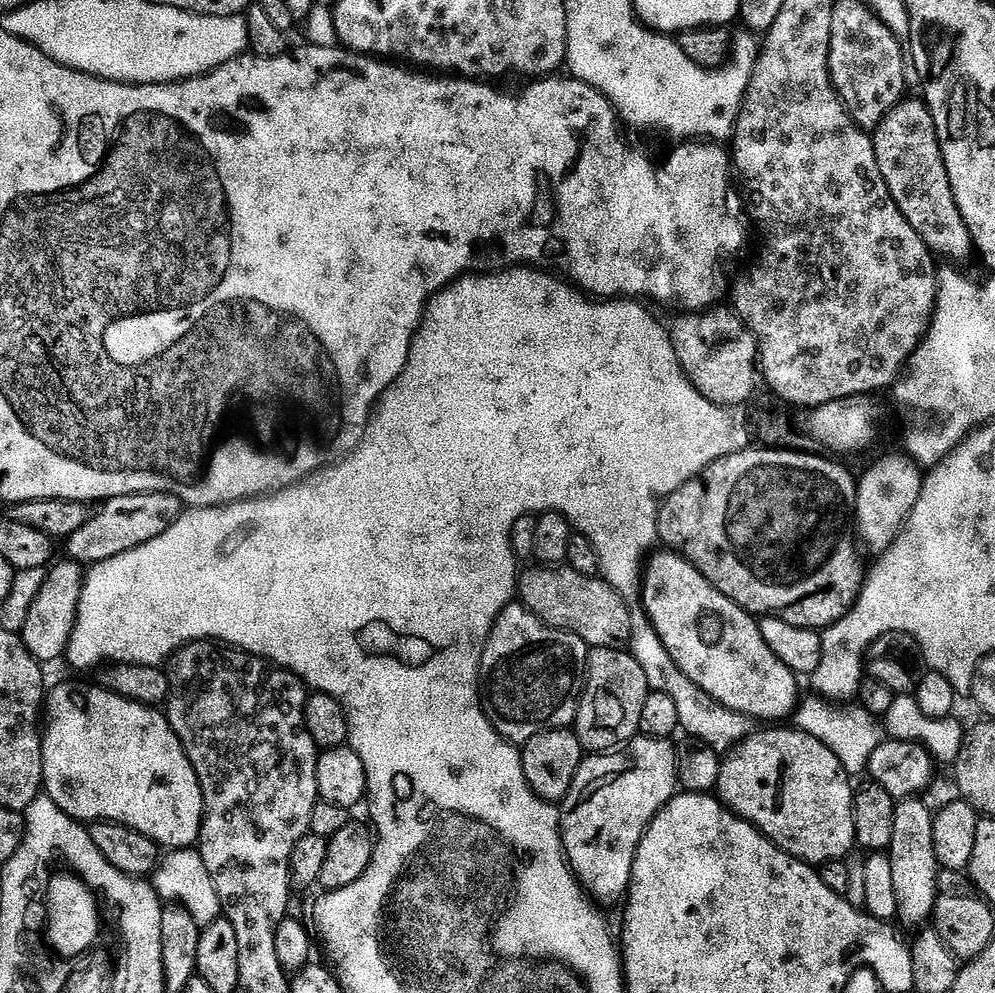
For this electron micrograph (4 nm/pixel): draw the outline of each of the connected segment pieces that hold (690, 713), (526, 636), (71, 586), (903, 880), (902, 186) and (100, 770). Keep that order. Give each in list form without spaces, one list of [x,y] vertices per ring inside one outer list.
[[[633,611],[632,623],[631,654],[638,662],[638,666],[642,666],[649,689],[658,694],[666,694],[674,702],[675,709],[678,710],[678,722],[683,735],[706,742],[706,746],[710,746],[721,754],[731,752],[736,745],[742,743],[750,734],[749,717],[729,708],[724,708],[722,702],[718,702],[713,696],[706,694],[706,690],[699,688],[683,672],[674,662],[674,658],[669,654],[662,638],[652,628],[643,611]]]
[[[513,602],[503,608],[492,627],[492,634],[488,637],[488,645],[484,647],[484,657],[480,663],[488,720],[495,726],[496,733],[505,740],[522,746],[530,738],[534,738],[539,732],[547,732],[549,728],[571,729],[580,709],[580,697],[584,694],[589,651],[588,644],[582,642],[582,638],[542,623],[523,604]]]
[[[65,560],[55,563],[48,572],[47,580],[30,608],[26,626],[20,633],[24,645],[33,657],[42,664],[52,662],[67,653],[68,644],[76,626],[77,609],[80,606],[81,592],[86,579],[85,569],[79,561]]]
[[[904,798],[896,805],[894,818],[894,838],[890,855],[894,870],[894,898],[898,898],[896,915],[899,923],[908,928],[919,929],[933,919],[938,903],[938,891],[942,869],[934,854],[934,830],[932,829],[933,809],[916,800]]]
[[[911,98],[900,101],[874,129],[872,137],[888,192],[929,252],[938,258],[954,260],[971,253],[974,241],[953,196],[937,128],[927,103]]]
[[[95,683],[92,684],[60,684],[53,692],[51,689],[47,693],[46,723],[42,728],[42,739],[44,742],[43,791],[46,793],[47,799],[54,801],[67,816],[71,816],[77,822],[124,824],[127,828],[138,830],[138,834],[146,834],[146,838],[150,838],[164,850],[193,847],[199,841],[202,833],[201,826],[204,821],[202,786],[198,782],[198,774],[194,774],[194,766],[190,762],[182,742],[176,737],[174,730],[168,724],[167,715],[155,707],[127,700],[125,696],[119,696],[108,691],[107,688],[99,687]]]

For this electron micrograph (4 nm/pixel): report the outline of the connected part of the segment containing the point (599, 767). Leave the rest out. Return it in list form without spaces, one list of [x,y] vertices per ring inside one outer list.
[[[641,735],[639,738],[631,741],[630,749],[632,753],[629,756],[623,756],[623,751],[613,750],[607,754],[592,754],[589,755],[583,762],[580,763],[578,774],[574,778],[571,790],[568,791],[568,796],[563,800],[560,808],[560,837],[564,840],[564,855],[568,858],[568,863],[571,869],[579,869],[578,875],[584,876],[589,884],[593,884],[593,897],[608,903],[616,904],[629,891],[632,882],[632,867],[636,861],[636,851],[640,845],[640,840],[644,833],[648,831],[648,826],[652,819],[660,813],[664,807],[668,805],[668,801],[678,792],[678,777],[676,775],[676,757],[677,749],[672,748],[673,741],[671,739],[652,739],[649,736]]]

